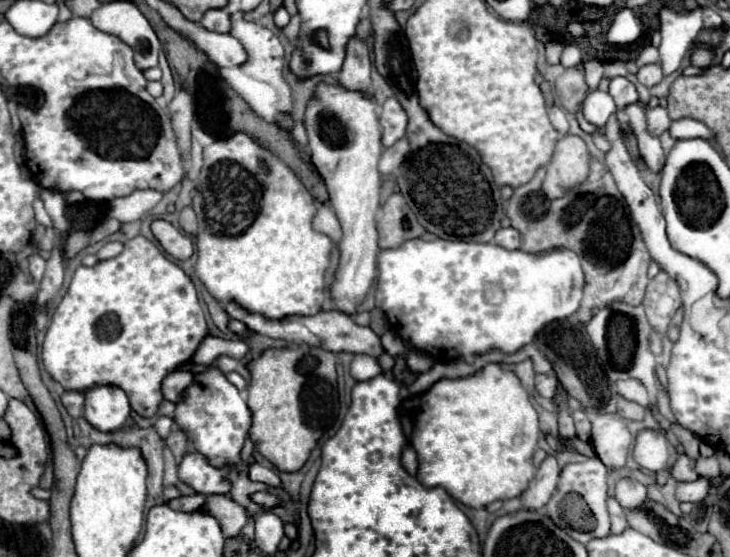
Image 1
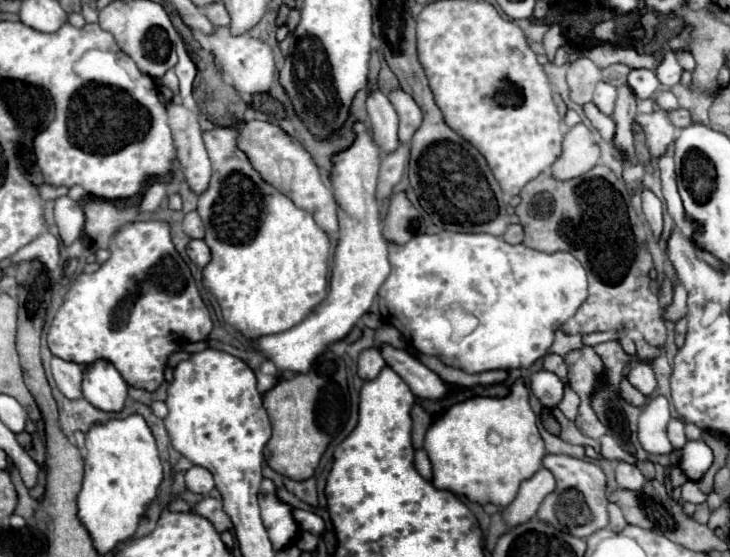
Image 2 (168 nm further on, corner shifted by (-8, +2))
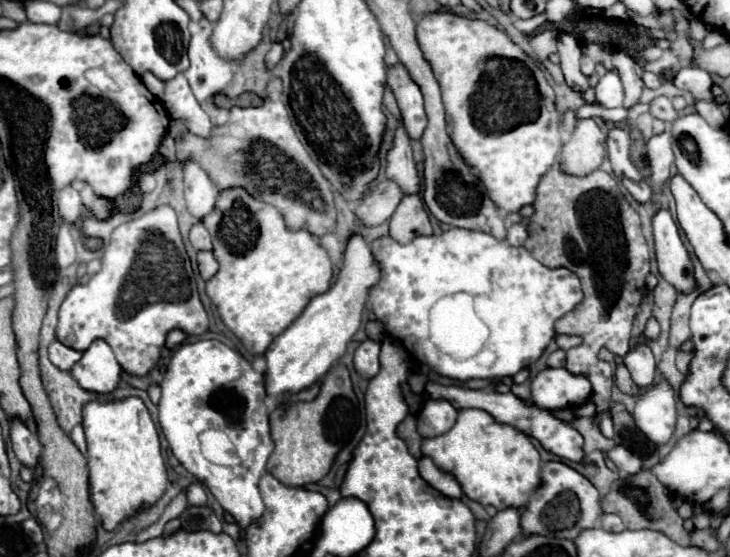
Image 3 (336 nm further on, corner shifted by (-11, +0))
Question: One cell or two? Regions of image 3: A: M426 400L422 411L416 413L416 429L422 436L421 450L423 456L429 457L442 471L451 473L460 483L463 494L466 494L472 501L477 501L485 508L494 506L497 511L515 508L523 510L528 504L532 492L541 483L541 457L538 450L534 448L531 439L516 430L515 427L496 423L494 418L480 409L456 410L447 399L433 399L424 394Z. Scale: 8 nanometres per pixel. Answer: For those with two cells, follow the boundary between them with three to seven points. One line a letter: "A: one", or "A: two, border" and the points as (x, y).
A: two, border (459, 410), (452, 426), (447, 431), (423, 440)

